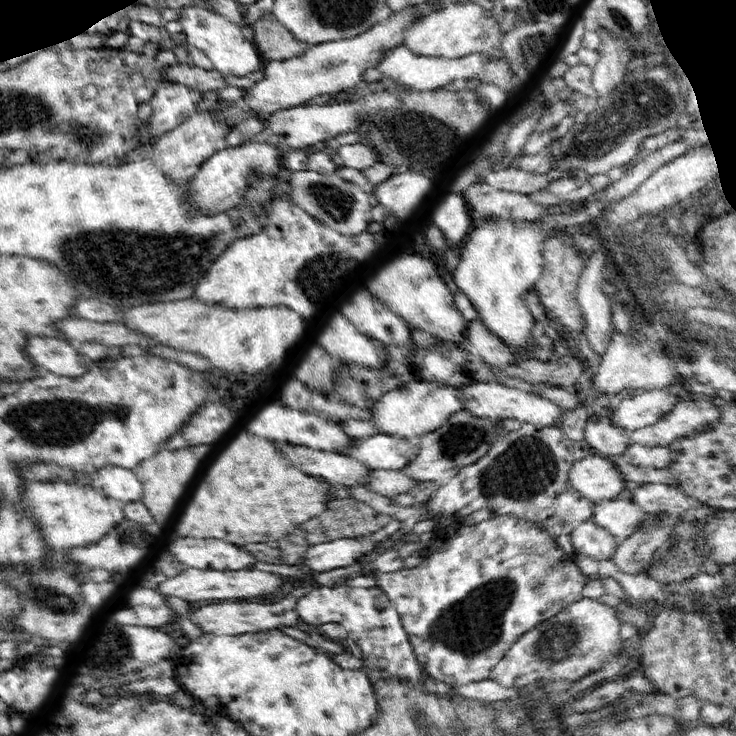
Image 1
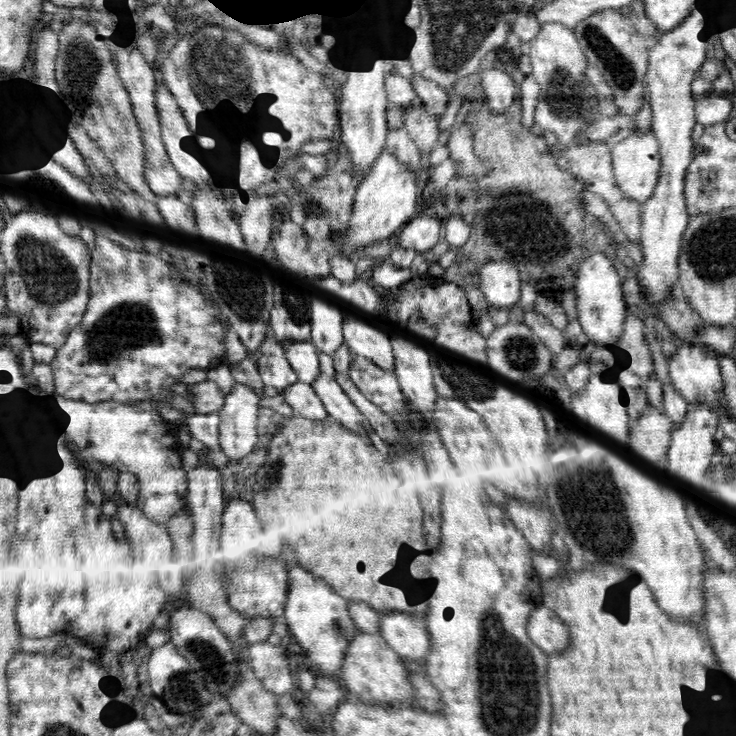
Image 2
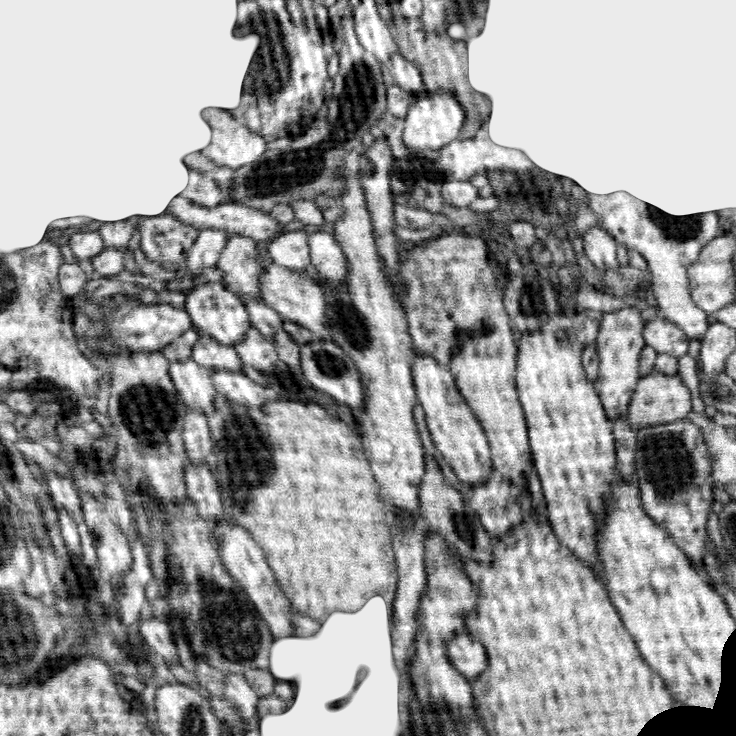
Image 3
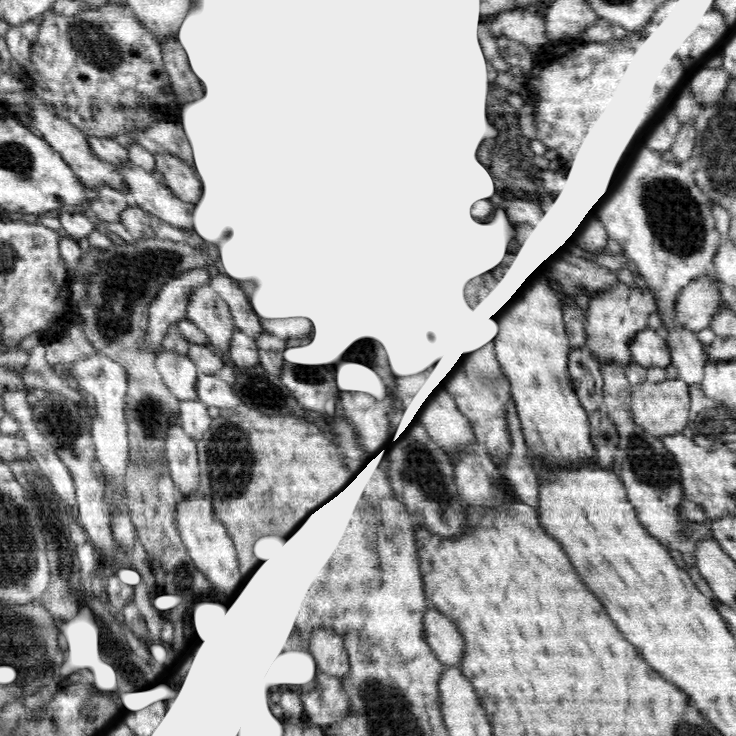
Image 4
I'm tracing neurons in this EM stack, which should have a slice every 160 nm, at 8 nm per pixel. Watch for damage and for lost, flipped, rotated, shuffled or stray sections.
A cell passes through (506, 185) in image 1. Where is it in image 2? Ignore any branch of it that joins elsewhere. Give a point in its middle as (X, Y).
(417, 120)

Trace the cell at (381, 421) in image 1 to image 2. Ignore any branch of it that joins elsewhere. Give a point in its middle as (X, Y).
(327, 335)

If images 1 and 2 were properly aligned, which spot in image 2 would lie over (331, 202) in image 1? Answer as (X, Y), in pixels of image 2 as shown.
(526, 368)

